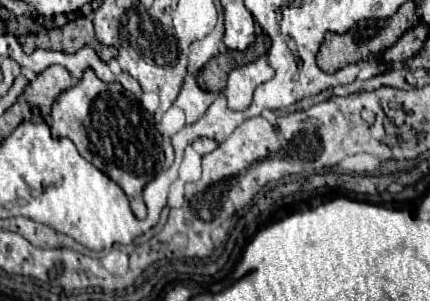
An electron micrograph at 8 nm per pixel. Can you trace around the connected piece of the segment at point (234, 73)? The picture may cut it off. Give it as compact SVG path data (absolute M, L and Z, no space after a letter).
M261 56L247 66L239 66L229 72L225 96L229 100L231 110L245 110L253 100L253 92L259 84L271 80L275 70L267 64L267 58Z

